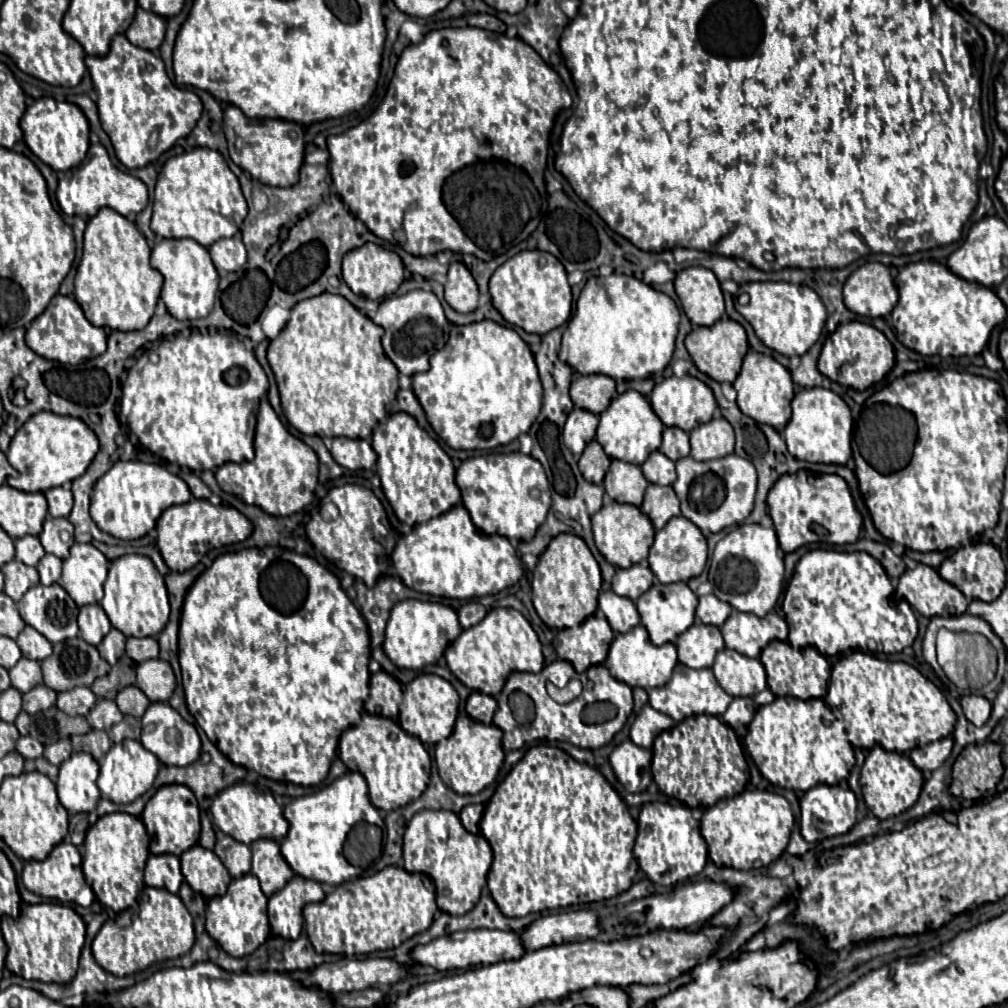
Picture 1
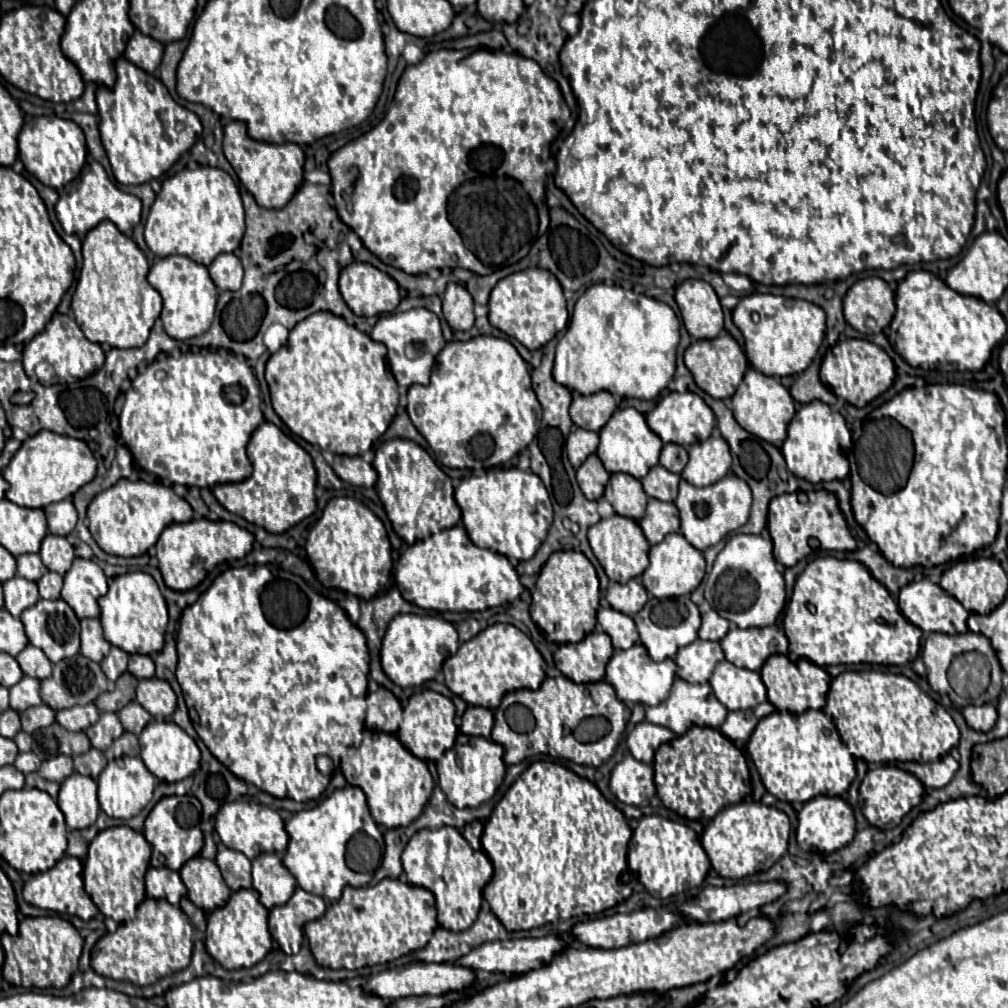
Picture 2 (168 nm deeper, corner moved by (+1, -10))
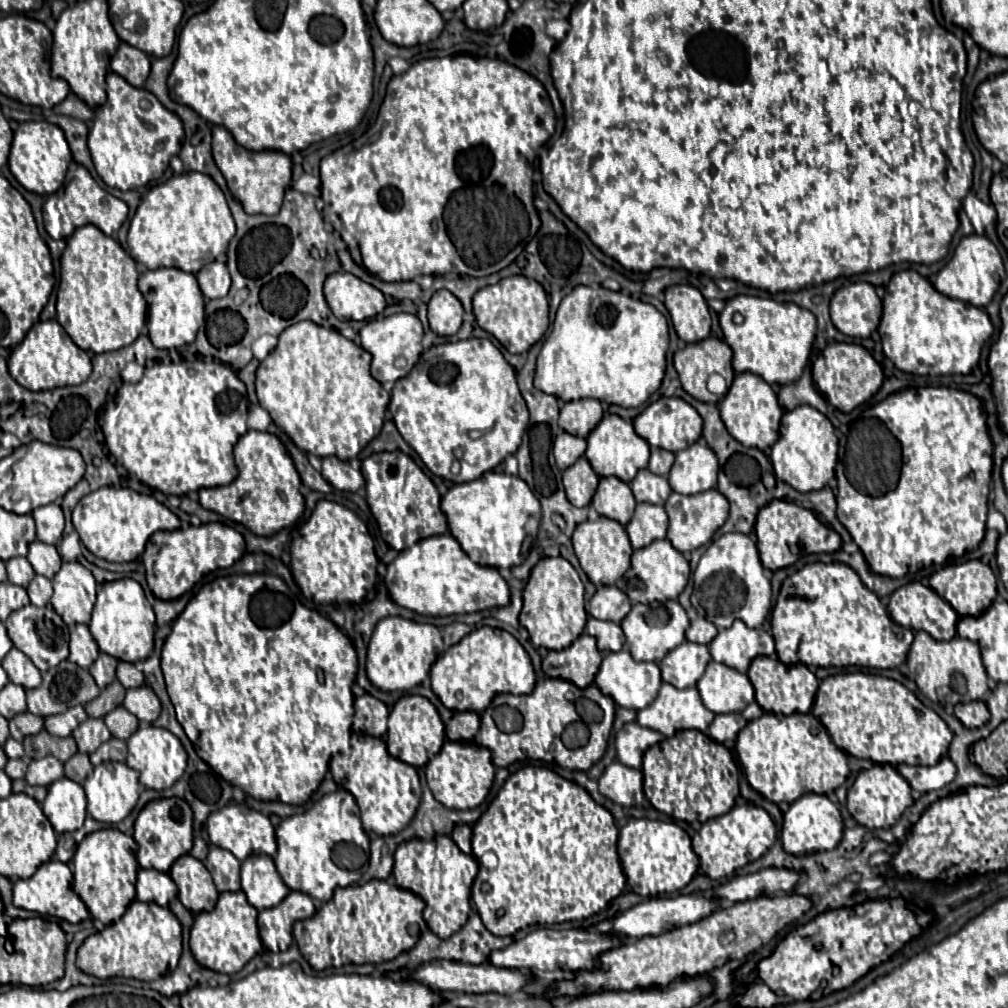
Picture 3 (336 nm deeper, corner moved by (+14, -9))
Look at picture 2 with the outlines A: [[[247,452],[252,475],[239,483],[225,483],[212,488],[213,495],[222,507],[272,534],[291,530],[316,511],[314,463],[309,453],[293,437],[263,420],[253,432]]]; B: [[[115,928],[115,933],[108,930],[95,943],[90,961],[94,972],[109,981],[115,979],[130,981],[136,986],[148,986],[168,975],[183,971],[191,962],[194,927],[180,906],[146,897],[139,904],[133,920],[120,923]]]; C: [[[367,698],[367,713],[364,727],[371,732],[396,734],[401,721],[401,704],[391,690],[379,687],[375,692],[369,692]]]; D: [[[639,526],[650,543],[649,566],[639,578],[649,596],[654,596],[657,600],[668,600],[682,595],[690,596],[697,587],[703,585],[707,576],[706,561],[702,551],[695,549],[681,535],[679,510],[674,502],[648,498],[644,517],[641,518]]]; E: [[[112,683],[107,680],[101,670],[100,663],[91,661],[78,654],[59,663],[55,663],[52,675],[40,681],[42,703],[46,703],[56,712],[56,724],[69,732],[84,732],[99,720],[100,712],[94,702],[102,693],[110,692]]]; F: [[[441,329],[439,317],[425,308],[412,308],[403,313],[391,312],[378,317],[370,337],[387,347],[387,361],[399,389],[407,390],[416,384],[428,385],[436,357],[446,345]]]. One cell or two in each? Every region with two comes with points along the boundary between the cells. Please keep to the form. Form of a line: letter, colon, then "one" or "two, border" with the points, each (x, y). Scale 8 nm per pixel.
A: one
B: one
C: one
D: two, border (679, 532), (671, 532), (658, 543), (650, 546)
E: two, border (93, 703), (75, 704), (55, 711)
F: one

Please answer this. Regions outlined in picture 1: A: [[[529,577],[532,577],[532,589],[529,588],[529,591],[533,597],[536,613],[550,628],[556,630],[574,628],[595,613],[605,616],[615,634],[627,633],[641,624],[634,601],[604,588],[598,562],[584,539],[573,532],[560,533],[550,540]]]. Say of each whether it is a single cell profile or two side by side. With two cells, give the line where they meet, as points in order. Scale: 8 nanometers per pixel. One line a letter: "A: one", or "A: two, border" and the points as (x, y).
A: two, border (604, 588), (597, 597), (598, 612)

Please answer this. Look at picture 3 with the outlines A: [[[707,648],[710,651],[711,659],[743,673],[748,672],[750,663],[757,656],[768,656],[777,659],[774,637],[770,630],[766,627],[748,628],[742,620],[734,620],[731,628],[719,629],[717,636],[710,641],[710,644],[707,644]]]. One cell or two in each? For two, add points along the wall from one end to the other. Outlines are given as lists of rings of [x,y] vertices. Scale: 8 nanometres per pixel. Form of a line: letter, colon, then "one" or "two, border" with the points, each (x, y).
A: one

